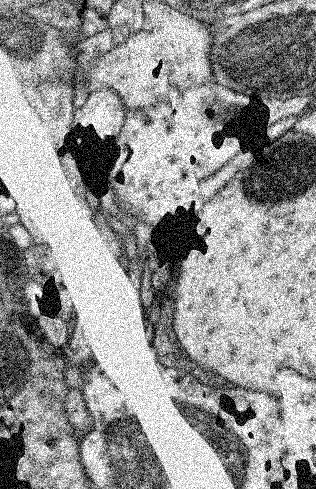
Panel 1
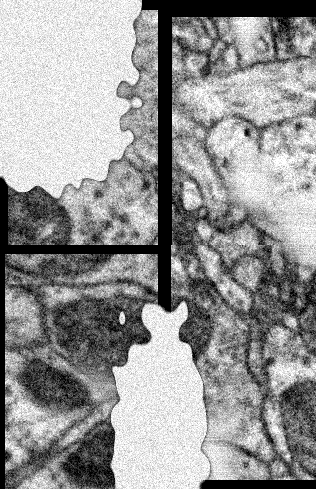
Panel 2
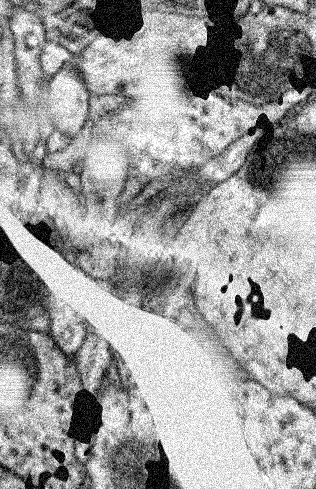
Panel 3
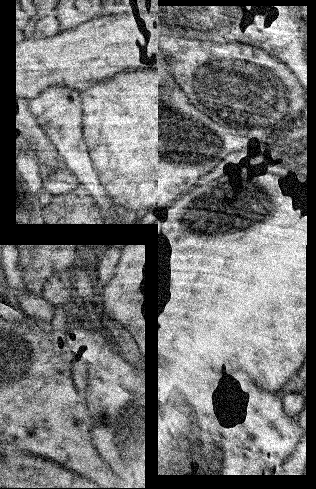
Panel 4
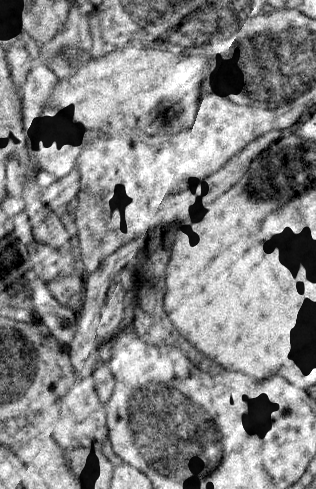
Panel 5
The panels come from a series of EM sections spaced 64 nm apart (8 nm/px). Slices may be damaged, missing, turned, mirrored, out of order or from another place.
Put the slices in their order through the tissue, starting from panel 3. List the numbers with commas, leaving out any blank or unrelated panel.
3, 5, 1, 2, 4

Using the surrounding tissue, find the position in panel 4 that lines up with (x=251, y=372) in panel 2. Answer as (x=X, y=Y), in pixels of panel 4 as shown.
(x=78, y=392)

